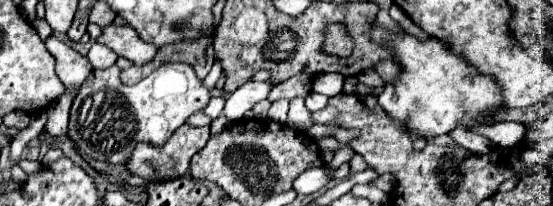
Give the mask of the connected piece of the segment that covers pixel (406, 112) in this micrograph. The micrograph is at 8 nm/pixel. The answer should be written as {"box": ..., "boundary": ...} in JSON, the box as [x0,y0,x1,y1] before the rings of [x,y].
{"box":[370,26,502,138],"boundary":[[[372,26],[370,34],[372,34],[374,42],[390,42],[394,46],[394,60],[402,66],[402,74],[398,76],[396,84],[386,84],[384,92],[378,94],[378,104],[392,118],[396,118],[402,124],[406,124],[412,134],[430,138],[430,136],[438,136],[438,134],[448,134],[450,130],[456,128],[456,124],[464,124],[466,128],[470,128],[470,124],[482,120],[482,114],[492,112],[498,106],[502,106],[500,86],[496,84],[496,80],[490,78],[490,76],[480,74],[472,64],[468,64],[460,56],[452,54],[452,50],[444,42],[440,42],[436,38],[432,38],[428,42],[420,42],[410,34],[400,36],[400,34],[386,32],[386,30],[378,28],[378,26]]]}

